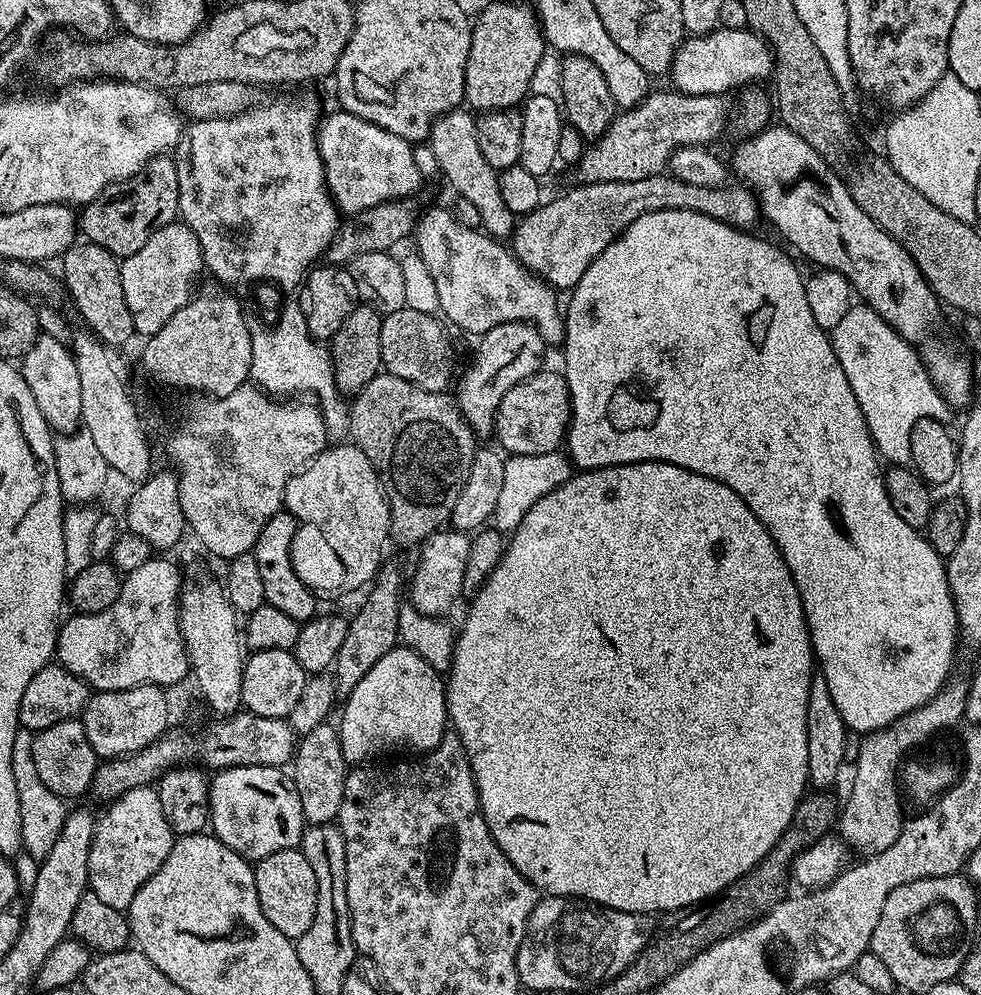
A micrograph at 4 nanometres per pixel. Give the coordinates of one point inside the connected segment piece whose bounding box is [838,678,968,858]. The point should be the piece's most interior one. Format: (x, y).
(871, 819)

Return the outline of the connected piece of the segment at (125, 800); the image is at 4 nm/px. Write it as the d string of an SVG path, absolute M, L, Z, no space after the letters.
M155 787L126 790L116 800L107 805L108 808L96 822L96 833L90 846L90 862L88 863L88 887L106 906L114 906L114 910L127 913L130 902L134 902L134 894L156 871L164 865L172 849L174 833L166 822L166 814L162 814L162 798Z

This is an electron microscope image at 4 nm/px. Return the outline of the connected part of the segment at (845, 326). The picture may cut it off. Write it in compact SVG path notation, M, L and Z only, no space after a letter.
M867 306L851 307L830 331L830 339L838 362L842 362L846 382L850 382L854 398L858 398L858 406L862 406L877 453L889 465L907 465L912 459L911 432L917 420L930 418L944 422L950 413L950 406L934 386L924 359L913 345L907 344L873 308Z

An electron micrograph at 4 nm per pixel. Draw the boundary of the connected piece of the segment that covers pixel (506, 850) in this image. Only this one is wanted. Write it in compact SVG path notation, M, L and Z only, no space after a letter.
M644 460L644 461L642 461L642 463L640 463L640 464L612 464L612 465L610 465L610 466L609 466L609 467L608 467L608 468L590 468L590 469L587 469L587 470L580 470L580 471L577 471L577 472L576 472L576 473L575 473L575 474L574 474L574 475L572 475L572 476L571 476L571 478L570 478L570 479L568 479L568 481L566 481L566 482L565 482L565 483L564 483L564 484L563 484L563 485L562 485L562 486L558 486L558 487L557 487L557 488L555 488L555 489L554 489L554 490L550 490L550 494L546 494L546 498L538 498L538 502L534 502L534 506L530 506L530 510L529 510L529 511L528 511L528 513L527 513L527 514L526 514L526 518L522 518L522 522L521 522L521 523L520 523L520 525L518 525L518 526L517 526L517 527L516 527L516 530L515 530L515 532L513 532L513 533L511 533L511 536L510 536L510 539L509 539L509 540L508 540L508 541L507 541L507 544L506 544L506 547L505 547L505 550L504 550L504 557L502 557L502 558L501 558L501 559L500 559L500 561L499 561L499 562L498 562L498 566L497 566L497 567L496 567L496 569L494 569L494 570L493 570L493 572L491 572L491 574L490 574L490 575L488 575L488 577L487 577L487 578L486 578L486 582L485 582L485 583L484 583L484 584L483 584L483 585L482 585L482 586L481 586L481 587L480 587L480 589L479 589L479 590L477 590L477 592L476 592L476 595L475 595L475 596L473 596L473 597L471 597L471 600L470 600L470 603L469 603L469 604L472 604L472 605L470 605L470 606L469 606L469 608L468 608L468 613L466 613L466 614L465 614L465 616L464 616L464 625L462 625L462 626L461 626L461 625L459 625L459 628L458 628L458 631L457 631L457 633L456 633L456 645L455 645L455 646L454 646L454 650L453 650L453 651L452 651L452 668L451 668L451 669L450 669L450 671L449 671L449 672L447 672L447 673L446 673L446 695L447 695L447 697L448 697L448 718L449 718L449 721L450 721L450 728L451 728L451 731L454 731L454 732L456 732L456 733L457 733L457 734L458 734L458 738L459 738L459 739L460 739L460 741L461 741L461 742L462 742L462 746L463 746L463 747L464 747L464 749L465 749L465 750L466 750L466 754L467 754L467 755L468 755L468 761L469 761L469 762L470 762L470 766L471 766L471 767L472 767L472 773L473 773L473 774L474 774L474 778L475 778L475 779L476 779L476 789L477 789L477 790L478 790L478 798L479 798L479 799L480 799L480 813L481 813L481 814L482 814L482 815L484 815L484 817L485 817L485 818L486 818L486 826L490 826L490 834L491 834L491 835L492 835L492 837L493 837L493 838L494 838L494 842L498 842L498 846L499 846L499 847L500 847L500 849L501 849L501 850L502 850L502 854L506 854L506 858L510 858L510 862L511 862L511 863L512 863L512 865L513 865L513 866L515 866L515 868L516 868L516 869L517 869L517 870L518 870L518 874L522 874L522 875L523 875L523 876L525 876L525 877L526 877L526 878L527 878L527 880L528 880L528 881L529 881L529 882L530 882L530 883L532 883L532 885L533 885L533 886L534 886L534 887L536 887L536 889L537 889L537 890L539 890L539 891L540 891L540 892L541 892L541 893L544 893L544 894L547 894L547 895L549 895L549 896L570 896L570 897L573 897L573 898L575 898L575 899L578 899L578 900L589 900L589 902L590 902L590 903L591 903L591 904L601 904L601 905L602 905L602 906L606 906L606 907L607 907L607 908L613 908L613 909L614 909L614 910L622 910L622 911L623 911L623 912L642 912L642 913L645 913L645 914L657 914L657 913L656 913L656 912L660 912L660 913L659 913L659 914L667 914L667 913L670 913L670 912L676 912L676 911L678 911L678 910L679 910L679 908L690 908L690 907L693 907L693 906L695 906L695 905L697 905L697 904L703 904L703 903L704 903L704 901L705 901L705 900L707 900L707 899L709 899L709 898L711 898L711 897L713 897L713 896L719 896L719 895L721 895L721 893L723 893L723 891L724 891L724 889L726 889L726 888L729 888L729 887L730 887L730 886L731 886L731 884L732 884L732 883L733 883L733 882L735 882L735 881L736 881L736 880L737 880L737 879L738 879L738 878L742 878L742 877L743 877L743 876L745 876L745 875L746 875L746 874L747 874L747 873L748 873L748 872L749 872L749 871L750 871L750 869L751 869L751 868L753 868L753 866L754 866L754 865L755 865L755 864L760 864L760 863L761 863L761 862L762 862L762 858L766 858L766 854L770 854L770 850L771 850L771 849L772 849L772 847L773 847L773 846L775 846L775 844L776 844L776 843L777 843L777 842L778 842L778 838L782 838L782 834L783 834L783 833L784 833L784 831L785 831L785 830L787 830L787 828L788 828L788 827L789 827L789 826L790 826L790 822L791 822L791 821L792 821L792 819L793 819L793 818L794 818L794 810L795 810L795 809L796 809L796 807L797 807L797 806L798 806L798 805L800 805L800 802L801 802L801 800L803 800L803 799L804 799L804 797L805 797L805 795L806 795L806 789L807 789L807 788L808 788L808 787L809 787L809 783L808 783L808 767L807 767L807 766L806 766L806 704L807 704L807 702L808 702L808 699L809 699L809 698L810 698L810 682L811 682L811 681L812 681L812 678L813 678L813 675L814 675L814 653L813 653L813 651L812 651L812 639L811 639L811 638L810 638L810 634L809 634L809 633L808 633L808 623L807 623L807 622L806 622L806 618L805 618L805 617L804 617L804 607L803 607L803 606L802 606L802 598L801 598L801 597L800 597L800 595L799 595L799 594L798 594L798 586L794 586L794 578L793 578L793 577L792 577L792 575L791 575L791 574L790 574L790 570L789 570L789 569L788 569L788 567L787 567L787 566L786 566L786 562L785 562L785 561L784 561L784 555L783 555L783 554L781 554L781 552L780 552L780 551L779 551L779 550L778 550L778 546L777 546L777 545L776 545L776 543L775 543L775 542L774 542L774 538L773 538L773 537L772 537L772 535L770 535L770 534L769 534L769 533L768 533L768 531L767 531L767 530L766 530L766 526L762 526L762 522L758 522L758 518L757 518L757 517L756 517L756 516L755 516L755 515L754 515L754 513L753 513L753 512L752 512L752 511L751 511L751 510L750 510L750 506L746 506L746 502L742 502L742 498L741 498L741 497L740 497L740 496L739 496L739 494L737 494L737 493L736 493L736 492L735 492L735 491L734 491L734 490L730 490L730 486L726 486L726 485L725 485L725 484L723 484L723 483L722 483L722 482L718 482L718 481L717 481L717 480L715 480L715 479L714 479L714 478L710 478L710 477L709 477L709 476L703 476L703 475L702 475L702 474L694 474L694 473L693 473L693 472L691 472L691 471L690 471L690 470L686 470L686 469L685 469L685 468L683 468L683 467L682 467L682 466L674 466L674 465L673 465L673 464L663 464L663 463L662 463L662 462L658 462L658 461L657 461L657 460Z

